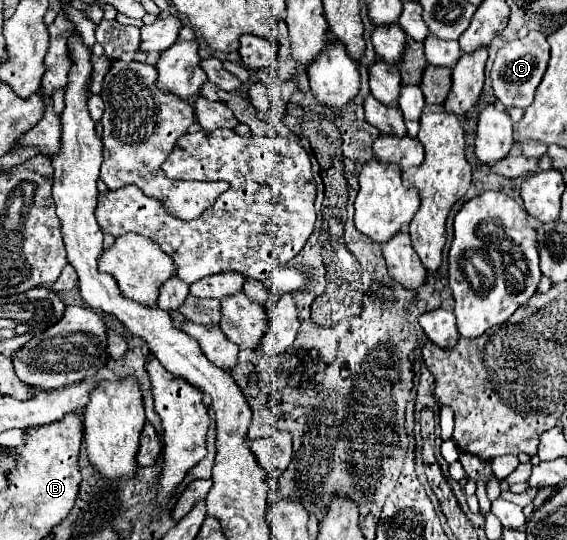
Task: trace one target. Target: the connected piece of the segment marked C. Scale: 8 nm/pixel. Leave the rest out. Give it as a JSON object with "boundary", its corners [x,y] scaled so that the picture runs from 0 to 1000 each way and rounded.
{"boundary":[[[935,56],[931,67],[921,74],[892,78],[878,93],[871,122],[868,122],[868,159],[871,159],[875,181],[892,200],[899,200],[899,196],[931,200],[942,189],[942,170],[945,170],[949,156],[956,152],[956,141],[966,122],[966,107],[970,107],[970,85],[963,78],[963,63],[956,63],[949,56]]]}

